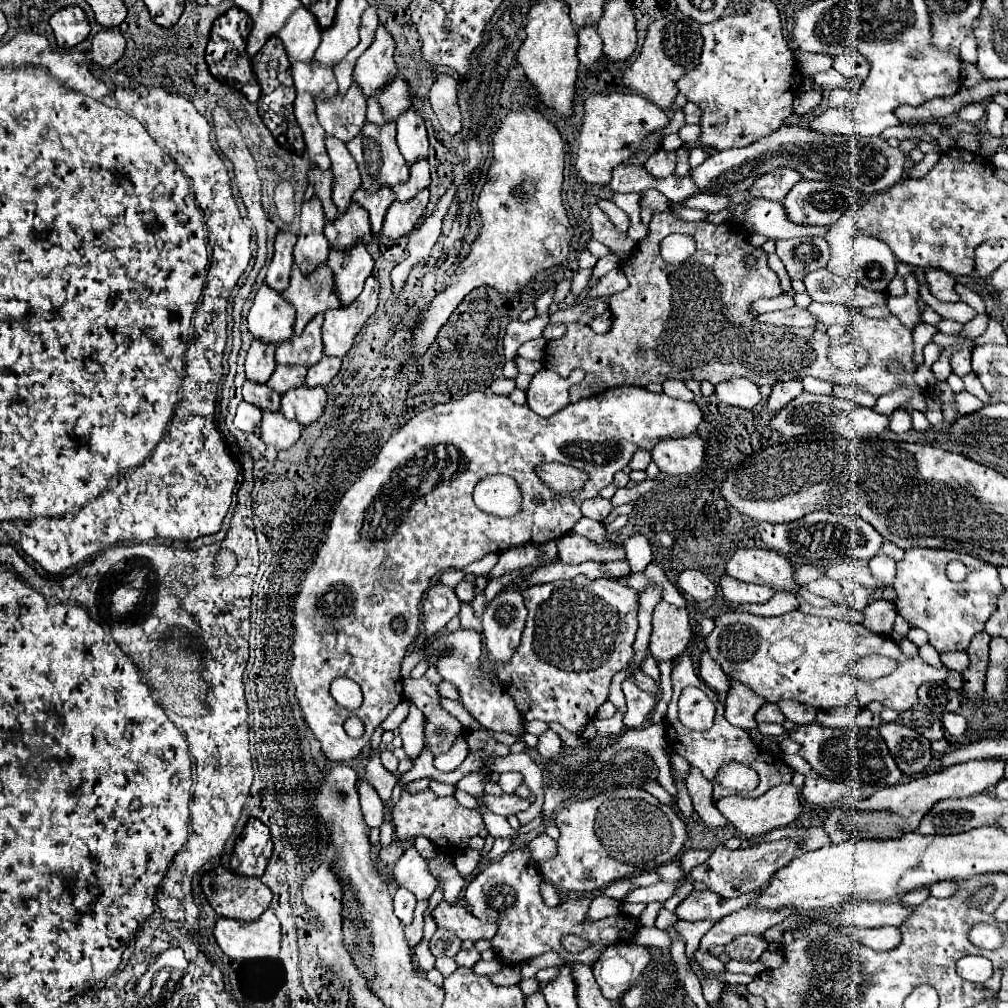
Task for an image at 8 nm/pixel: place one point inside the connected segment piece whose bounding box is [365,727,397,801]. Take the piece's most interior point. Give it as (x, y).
(383, 781)

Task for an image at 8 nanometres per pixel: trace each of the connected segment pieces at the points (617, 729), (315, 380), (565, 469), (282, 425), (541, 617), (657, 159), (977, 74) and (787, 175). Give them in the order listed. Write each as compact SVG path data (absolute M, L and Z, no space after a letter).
M615 713L615 717L611 719L603 719L603 721L593 721L595 729L599 735L603 737L617 737L623 731L623 715Z
M323 357L317 365L313 365L307 373L309 387L327 387L331 379L339 373L341 361L337 357Z
M541 465L537 469L539 477L553 489L553 491L573 491L573 489L581 489L585 483L585 473L569 467L569 465Z
M263 413L261 439L265 445L273 445L277 451L289 449L301 437L301 425L285 419L281 413Z
M575 577L571 581L553 581L533 585L521 591L529 611L521 643L509 665L497 665L497 677L507 693L513 697L525 721L541 719L545 723L561 723L571 733L581 733L583 727L595 717L597 709L609 699L611 677L621 671L631 655L637 631L637 599L639 593L623 587L613 579L587 579Z
M659 149L657 153L653 153L645 161L645 169L649 173L653 173L655 177L667 177L667 175L673 175L675 163L677 163L677 153L675 151L663 151L663 149Z
M961 61L961 81L965 87L975 87L983 81L989 81L989 77L981 77L981 71L975 65Z
M781 167L781 169L761 175L753 183L751 195L771 199L771 201L781 201L791 191L791 187L799 181L801 181L801 173L797 173L795 169L789 169L789 167Z

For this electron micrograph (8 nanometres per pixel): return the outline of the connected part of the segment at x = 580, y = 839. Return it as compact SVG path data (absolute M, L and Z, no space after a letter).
M633 785L573 801L557 813L555 823L561 831L557 839L559 853L551 861L541 861L539 871L545 881L563 893L593 893L613 881L655 871L673 861L687 839L685 823L679 815L669 805Z

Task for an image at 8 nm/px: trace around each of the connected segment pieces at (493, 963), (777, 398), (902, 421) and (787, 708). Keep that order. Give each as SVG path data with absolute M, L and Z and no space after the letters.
M481 959L481 961L475 963L473 969L477 971L477 975L487 975L487 977L491 977L491 975L495 975L495 973L501 971L497 959L491 959L491 961L483 961L483 959Z
M779 381L773 385L773 393L767 399L767 409L777 413L781 411L785 405L789 405L795 397L799 397L803 393L803 385L799 381Z
M901 407L901 409L895 409L893 415L891 415L891 423L889 423L889 429L895 431L895 433L905 433L911 429L911 415Z
M782 700L777 703L780 710L786 717L796 725L807 725L816 720L816 710L793 700Z

